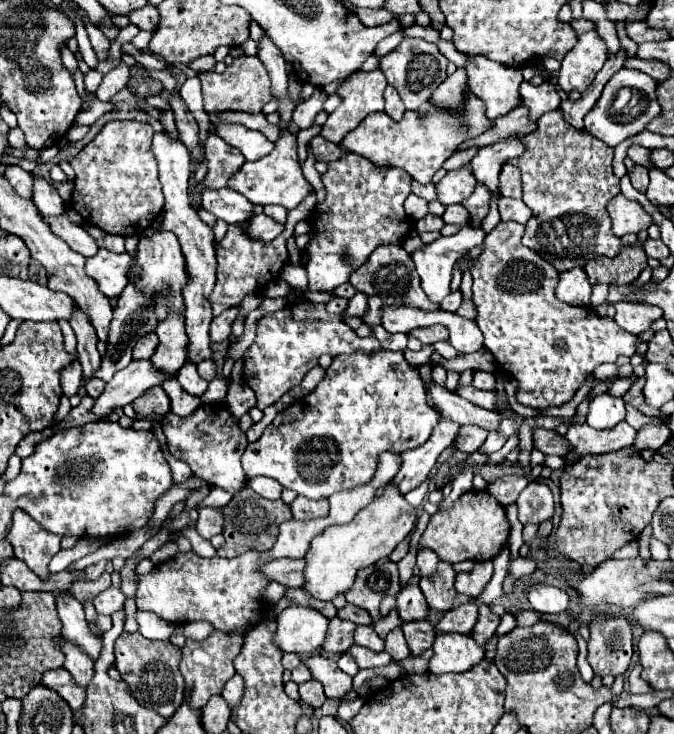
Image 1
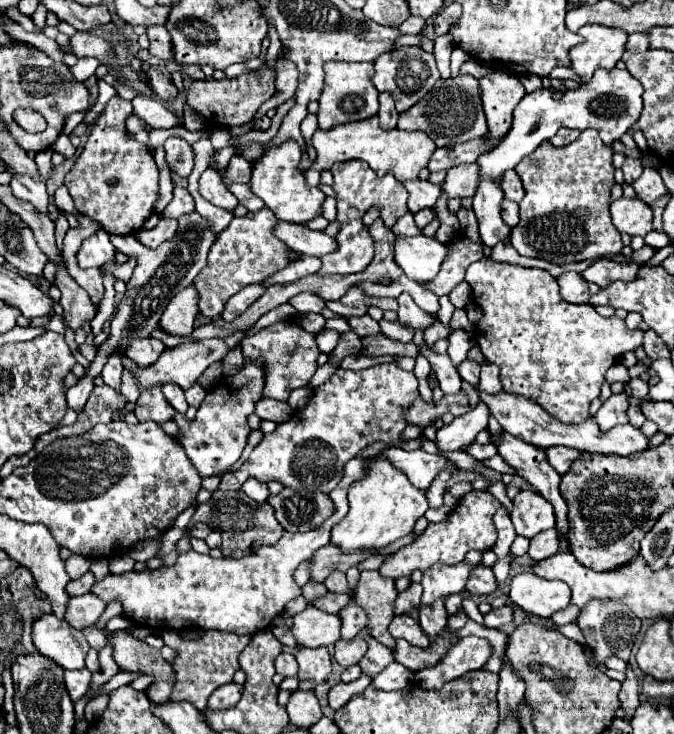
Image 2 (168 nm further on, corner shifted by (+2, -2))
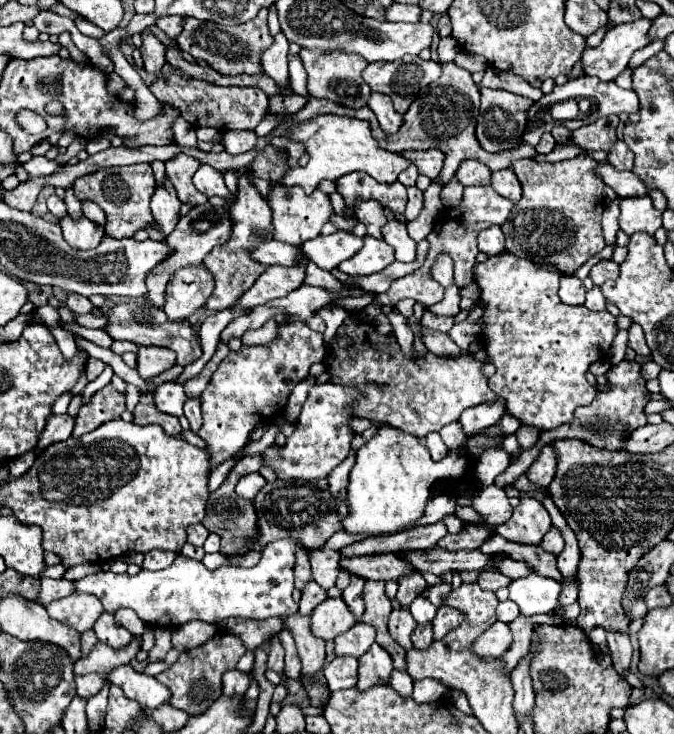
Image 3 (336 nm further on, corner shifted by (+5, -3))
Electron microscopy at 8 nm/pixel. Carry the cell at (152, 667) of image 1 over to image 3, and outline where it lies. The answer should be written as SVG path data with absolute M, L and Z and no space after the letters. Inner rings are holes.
M106 611L96 621L94 633L96 633L98 641L106 643L112 649L124 649L130 643L130 639L132 639L132 633L126 631L124 627L118 627L116 621L114 621L114 617L110 613L106 613Z

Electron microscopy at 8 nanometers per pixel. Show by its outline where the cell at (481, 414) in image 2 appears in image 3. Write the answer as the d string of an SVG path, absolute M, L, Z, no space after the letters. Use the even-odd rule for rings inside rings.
M502 399L498 401L498 405L476 405L474 409L466 409L458 423L462 425L466 437L474 437L480 431L488 429L490 425L494 425L502 417L502 409L504 409Z

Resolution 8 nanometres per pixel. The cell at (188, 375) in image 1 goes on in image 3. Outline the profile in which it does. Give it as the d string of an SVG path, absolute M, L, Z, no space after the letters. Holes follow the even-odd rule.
M190 397L186 399L186 405L184 405L184 415L188 417L190 421L190 429L194 433L198 433L200 425L202 425L202 409L200 409L200 399L196 397Z

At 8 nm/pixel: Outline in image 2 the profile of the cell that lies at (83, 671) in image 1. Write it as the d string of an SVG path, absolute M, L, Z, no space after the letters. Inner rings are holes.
M53 614L33 620L33 644L41 654L49 656L65 670L85 668L89 644L83 632L69 626L65 620L57 620Z

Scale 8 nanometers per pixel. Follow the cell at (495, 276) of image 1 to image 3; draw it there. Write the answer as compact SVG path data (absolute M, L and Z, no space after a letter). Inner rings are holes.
M510 253L490 257L484 263L476 263L472 269L480 287L480 301L484 303L480 341L488 353L488 361L496 365L496 373L488 379L494 393L506 399L508 411L524 425L538 429L556 429L574 419L574 411L580 405L590 405L596 397L594 387L586 381L586 373L592 363L604 361L610 353L612 341L618 333L616 317L608 311L594 313L584 305L572 307L558 297L560 273L540 269L536 263L514 257Z

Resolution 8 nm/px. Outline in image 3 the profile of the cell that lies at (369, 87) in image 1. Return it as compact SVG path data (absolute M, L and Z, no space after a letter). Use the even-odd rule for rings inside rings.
M302 49L300 51L304 69L308 73L308 91L310 97L318 99L330 99L334 103L346 105L348 109L360 109L370 99L370 87L362 79L362 71L366 69L368 61L362 61L362 57L354 57L352 53L326 53L320 49Z

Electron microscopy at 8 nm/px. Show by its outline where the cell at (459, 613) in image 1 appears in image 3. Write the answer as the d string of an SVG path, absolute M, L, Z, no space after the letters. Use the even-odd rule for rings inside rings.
M438 585L438 587L432 587L432 589L426 589L426 597L430 597L430 601L436 607L442 607L442 605L446 605L446 597L448 597L450 591L452 591L450 585Z

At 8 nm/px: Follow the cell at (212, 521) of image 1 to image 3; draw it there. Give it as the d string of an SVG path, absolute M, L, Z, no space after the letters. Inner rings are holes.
M202 523L190 525L190 527L186 529L186 533L188 533L188 543L192 543L192 545L196 545L196 547L202 547L202 543L204 543L206 537L208 537L208 529L206 529Z

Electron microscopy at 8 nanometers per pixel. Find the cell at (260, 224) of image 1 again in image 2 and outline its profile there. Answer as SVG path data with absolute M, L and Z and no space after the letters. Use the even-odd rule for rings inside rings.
M279 222L275 226L275 232L277 232L279 240L283 240L291 250L295 250L299 254L321 258L321 256L337 250L337 240L335 238L327 236L325 232L309 230L307 226Z

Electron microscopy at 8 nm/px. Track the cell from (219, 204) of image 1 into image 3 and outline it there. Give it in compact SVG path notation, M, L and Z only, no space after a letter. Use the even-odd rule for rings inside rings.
M200 165L200 169L194 173L194 185L200 193L204 193L208 199L210 197L222 197L228 199L230 191L224 185L224 177L222 173L218 173L214 167L210 165Z

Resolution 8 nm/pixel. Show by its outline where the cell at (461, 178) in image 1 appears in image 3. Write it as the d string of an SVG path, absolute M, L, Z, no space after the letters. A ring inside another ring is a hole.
M462 161L462 165L456 171L456 179L468 187L468 185L490 185L490 169L482 165L480 161Z

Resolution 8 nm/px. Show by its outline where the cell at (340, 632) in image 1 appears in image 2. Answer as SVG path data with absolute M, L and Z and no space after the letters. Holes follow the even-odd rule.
M353 598L345 608L341 608L339 616L341 616L341 622L343 622L341 638L345 638L345 640L351 640L353 636L359 634L359 630L363 630L367 626L367 614Z

